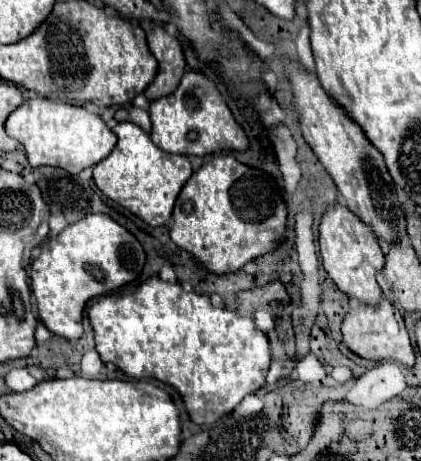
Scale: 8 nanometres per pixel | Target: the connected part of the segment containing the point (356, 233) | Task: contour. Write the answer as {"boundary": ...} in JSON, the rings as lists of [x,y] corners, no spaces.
{"boundary":[[[334,203],[322,215],[320,255],[322,255],[322,265],[324,265],[326,273],[332,277],[332,281],[338,285],[340,291],[356,297],[358,301],[362,301],[366,305],[378,303],[382,291],[376,283],[376,273],[378,273],[378,269],[382,269],[382,263],[384,263],[384,253],[382,253],[380,241],[368,223],[358,219],[348,207],[344,207],[340,203]]]}

